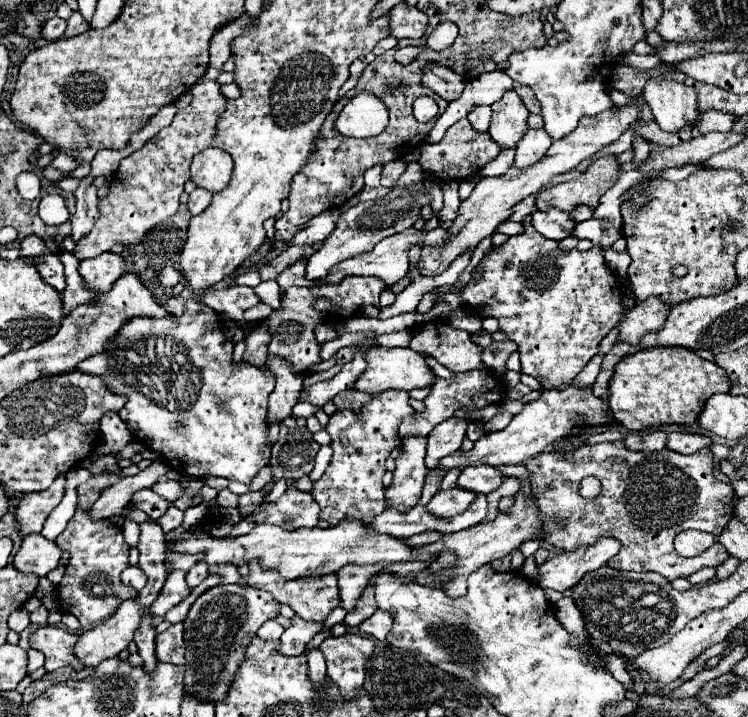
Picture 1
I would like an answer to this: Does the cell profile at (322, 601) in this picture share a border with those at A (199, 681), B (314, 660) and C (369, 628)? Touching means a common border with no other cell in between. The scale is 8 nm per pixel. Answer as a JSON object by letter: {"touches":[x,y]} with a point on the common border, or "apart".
{"A":{"touches":[265,590]},"B":"apart","C":"apart"}

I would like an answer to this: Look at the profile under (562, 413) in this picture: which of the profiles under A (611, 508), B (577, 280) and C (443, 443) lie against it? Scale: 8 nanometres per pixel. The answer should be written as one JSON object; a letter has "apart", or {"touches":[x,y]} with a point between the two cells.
{"A":{"touches":[537,454]},"B":{"touches":[557,388]},"C":{"touches":[446,457]}}

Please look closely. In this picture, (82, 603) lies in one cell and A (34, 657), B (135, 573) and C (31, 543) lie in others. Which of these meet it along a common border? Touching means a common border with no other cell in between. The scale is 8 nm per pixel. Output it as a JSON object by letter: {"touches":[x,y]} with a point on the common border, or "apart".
{"A":"apart","B":{"touches":[124,583]},"C":{"touches":[59,546]}}

